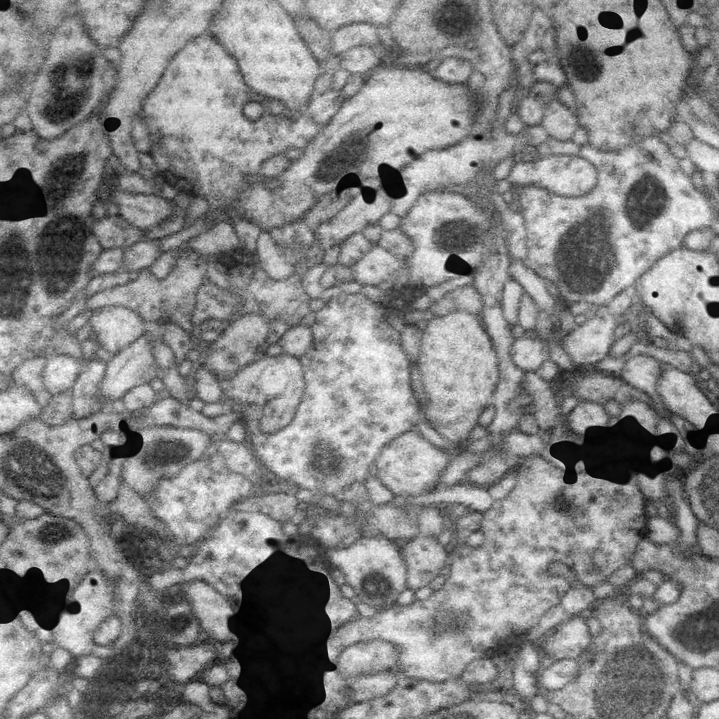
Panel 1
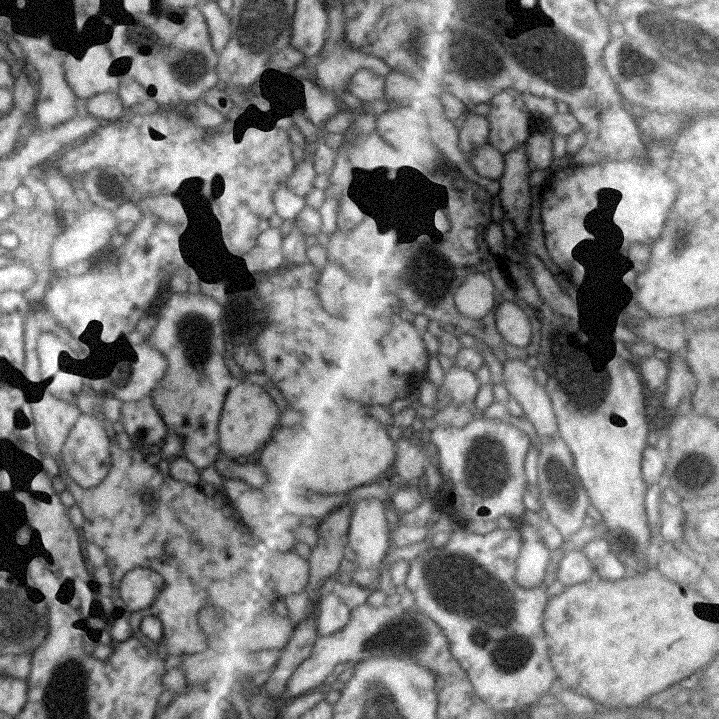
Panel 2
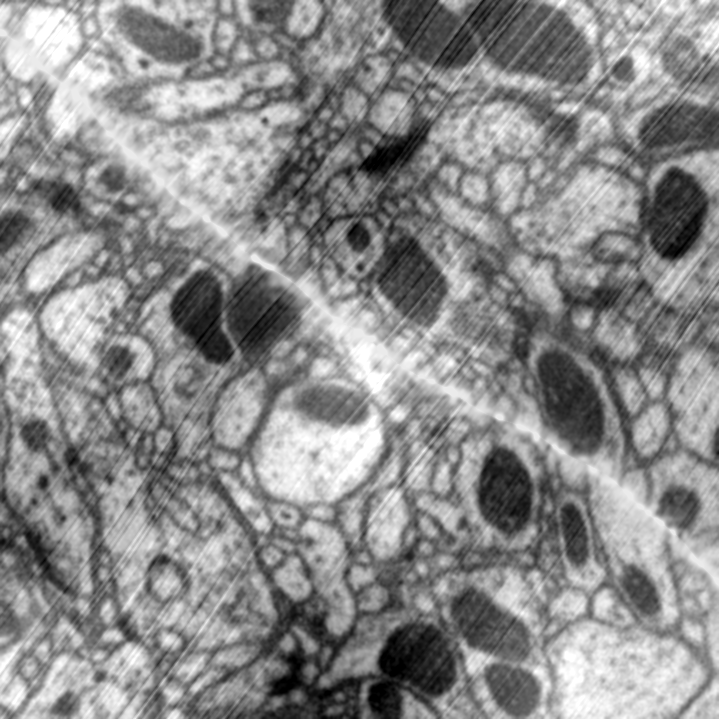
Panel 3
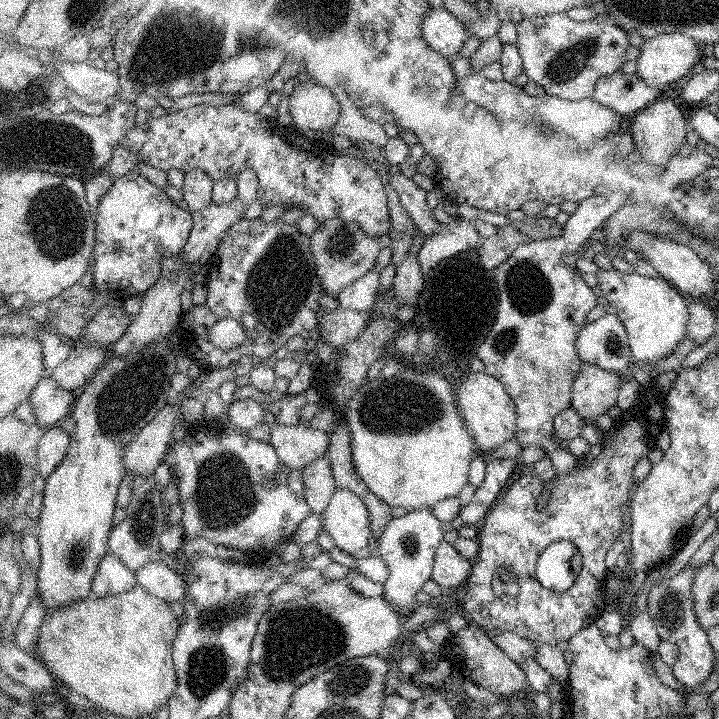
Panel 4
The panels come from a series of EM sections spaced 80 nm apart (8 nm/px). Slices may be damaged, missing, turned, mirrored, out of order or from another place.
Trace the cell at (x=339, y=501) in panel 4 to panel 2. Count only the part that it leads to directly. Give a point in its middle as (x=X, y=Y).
(x=369, y=534)

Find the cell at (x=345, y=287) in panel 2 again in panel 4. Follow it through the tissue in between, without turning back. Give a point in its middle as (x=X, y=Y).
(x=360, y=297)

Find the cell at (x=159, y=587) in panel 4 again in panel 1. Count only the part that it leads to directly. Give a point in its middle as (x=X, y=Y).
(x=560, y=121)

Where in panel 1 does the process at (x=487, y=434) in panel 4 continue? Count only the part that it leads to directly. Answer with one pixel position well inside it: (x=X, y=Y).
(x=410, y=465)

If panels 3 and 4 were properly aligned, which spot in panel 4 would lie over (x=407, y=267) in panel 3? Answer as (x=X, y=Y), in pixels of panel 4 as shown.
(x=283, y=265)

